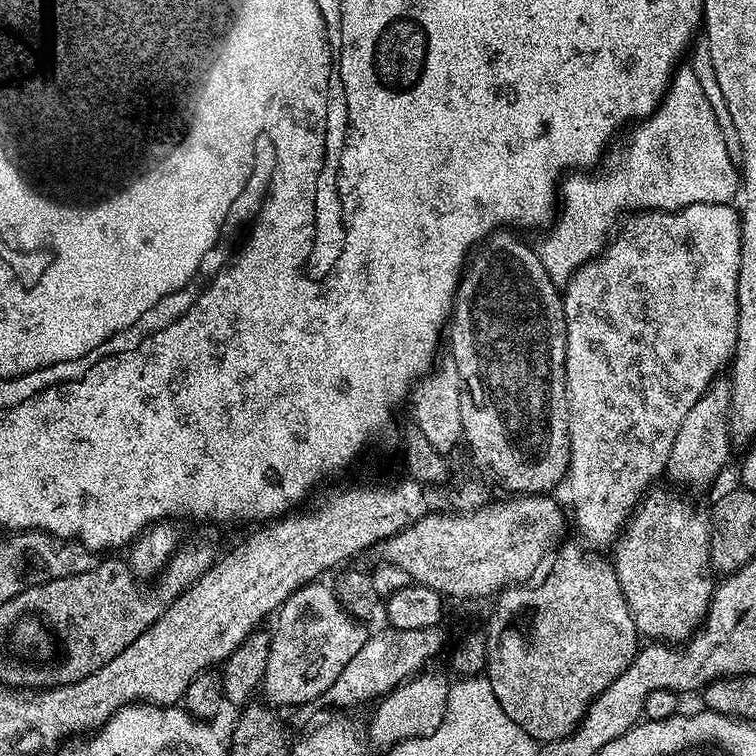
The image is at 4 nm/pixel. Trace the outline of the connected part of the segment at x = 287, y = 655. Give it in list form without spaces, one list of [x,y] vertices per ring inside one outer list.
[[[313,582],[310,584],[305,584],[303,587],[299,588],[294,594],[290,596],[290,598],[283,604],[283,606],[277,611],[276,617],[276,628],[271,631],[271,646],[270,646],[270,655],[267,659],[266,666],[266,674],[261,683],[261,693],[264,696],[263,699],[273,707],[279,708],[278,706],[298,706],[300,704],[306,704],[318,697],[320,699],[327,695],[327,692],[337,681],[339,674],[341,674],[342,670],[349,665],[349,662],[352,658],[354,658],[355,654],[358,654],[358,650],[362,648],[362,646],[366,643],[369,638],[370,632],[369,629],[365,629],[365,626],[361,621],[353,618],[347,611],[345,611],[344,607],[341,605],[335,591],[328,585],[324,585],[324,582]]]

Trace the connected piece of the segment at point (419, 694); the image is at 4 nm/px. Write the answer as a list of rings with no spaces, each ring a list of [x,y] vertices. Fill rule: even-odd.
[[[425,670],[419,676],[413,676],[388,693],[375,705],[376,714],[367,725],[368,739],[381,750],[387,750],[415,736],[429,736],[438,730],[442,718],[446,718],[446,702],[450,680],[440,672]]]

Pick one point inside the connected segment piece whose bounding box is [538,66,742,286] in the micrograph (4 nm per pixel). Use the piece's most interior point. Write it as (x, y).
(677, 157)

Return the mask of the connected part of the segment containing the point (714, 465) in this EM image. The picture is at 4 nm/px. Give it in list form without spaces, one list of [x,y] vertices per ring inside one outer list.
[[[717,378],[711,386],[690,406],[682,426],[678,426],[678,438],[668,455],[667,475],[672,475],[680,484],[688,488],[704,488],[724,468],[728,460],[728,447],[733,447],[733,439],[728,430],[732,382],[728,378]]]

